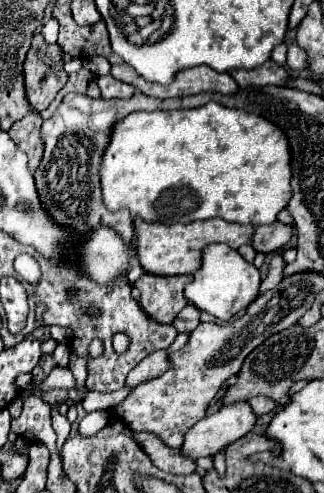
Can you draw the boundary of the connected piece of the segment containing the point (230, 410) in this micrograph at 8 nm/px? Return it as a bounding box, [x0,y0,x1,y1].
[181,400,257,460]

